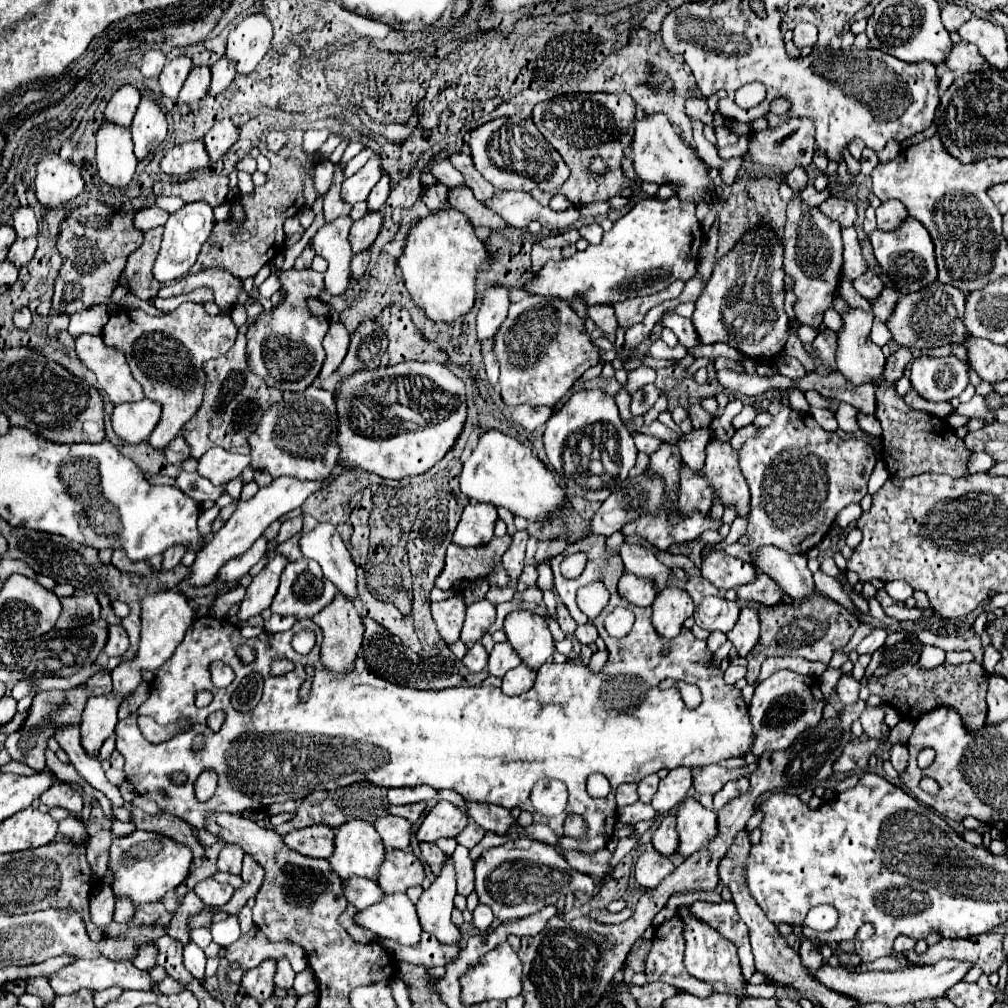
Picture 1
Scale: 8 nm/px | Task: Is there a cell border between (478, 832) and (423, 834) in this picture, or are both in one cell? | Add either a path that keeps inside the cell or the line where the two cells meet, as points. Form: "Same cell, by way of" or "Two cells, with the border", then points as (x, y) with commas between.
Two cells, with the border (456, 838), (466, 828), (466, 825), (468, 825), (468, 821), (470, 819)

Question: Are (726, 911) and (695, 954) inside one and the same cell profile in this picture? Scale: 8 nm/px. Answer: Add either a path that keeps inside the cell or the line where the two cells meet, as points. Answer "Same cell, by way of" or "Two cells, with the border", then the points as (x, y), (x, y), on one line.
Two cells, with the border (685, 908), (691, 916), (698, 918), (706, 923), (706, 925), (711, 925), (722, 937), (731, 941), (731, 944), (736, 946), (739, 962)

